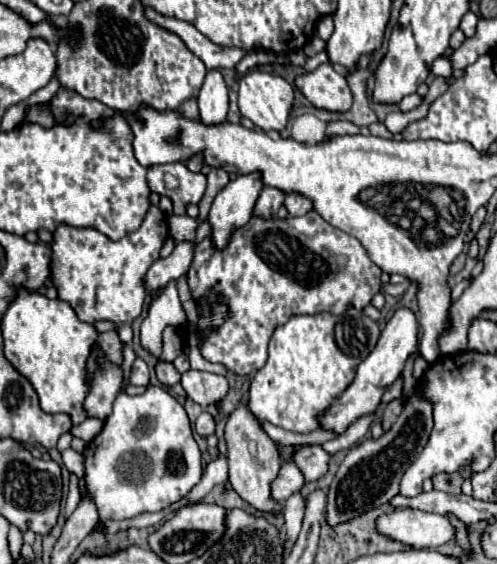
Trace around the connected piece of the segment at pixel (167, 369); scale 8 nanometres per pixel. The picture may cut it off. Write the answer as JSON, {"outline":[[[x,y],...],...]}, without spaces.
{"outline":[[[157,362],[157,378],[159,378],[159,382],[161,384],[165,384],[165,386],[175,386],[175,384],[179,384],[179,380],[181,380],[181,374],[175,370],[175,366],[173,364],[167,364],[167,362]]]}

